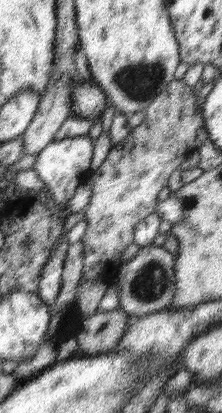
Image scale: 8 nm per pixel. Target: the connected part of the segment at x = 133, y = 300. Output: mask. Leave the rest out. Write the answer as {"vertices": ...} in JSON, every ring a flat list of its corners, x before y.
{"vertices":[[149,245,142,247,134,258,122,263,114,283,119,288,119,308,130,315,147,315,170,306,175,293,175,260,176,256,163,247]]}

